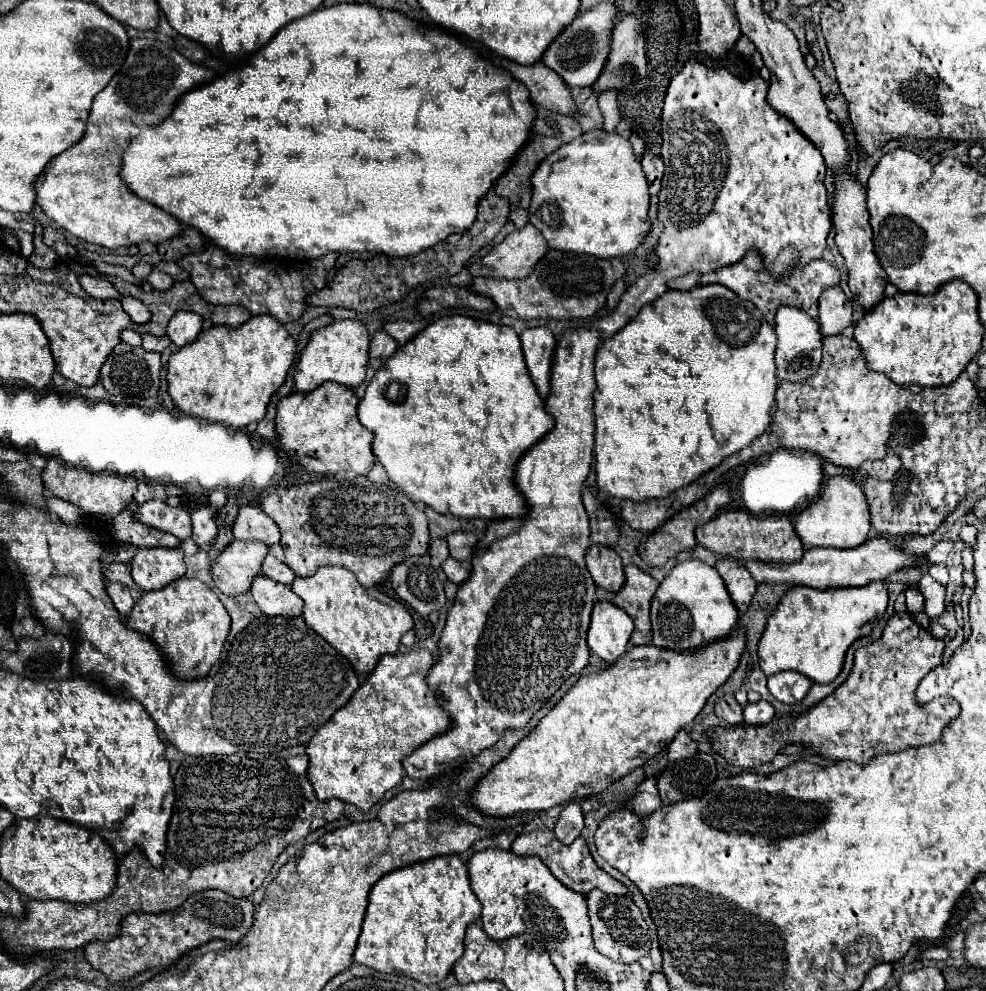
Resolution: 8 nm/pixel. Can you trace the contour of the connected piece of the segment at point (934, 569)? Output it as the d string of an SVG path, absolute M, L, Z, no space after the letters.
M932 564L930 566L930 570L928 570L928 574L936 580L936 582L940 582L940 584L948 584L948 568L946 568L946 564Z

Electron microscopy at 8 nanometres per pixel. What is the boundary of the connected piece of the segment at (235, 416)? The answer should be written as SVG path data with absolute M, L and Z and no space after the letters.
M252 316L238 328L212 326L204 330L196 342L182 346L178 352L170 356L166 374L168 394L174 406L178 406L184 414L208 422L220 422L240 430L246 428L250 422L260 422L264 418L272 394L286 380L286 374L294 362L294 354L296 354L296 340L272 316Z

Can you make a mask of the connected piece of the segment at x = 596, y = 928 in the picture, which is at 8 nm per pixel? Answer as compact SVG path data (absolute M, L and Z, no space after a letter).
M598 890L586 894L588 902L588 916L592 924L592 938L594 946L600 954L616 960L616 962L636 962L638 958L646 956L656 944L656 928L654 924L640 912L640 908L628 896L606 896Z

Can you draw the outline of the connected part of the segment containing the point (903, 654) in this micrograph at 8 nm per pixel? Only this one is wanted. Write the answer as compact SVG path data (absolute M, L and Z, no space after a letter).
M896 612L890 616L878 640L856 650L848 680L802 718L776 718L764 726L736 726L734 730L714 728L706 734L714 740L714 750L722 754L728 764L740 768L756 768L770 762L788 742L810 744L826 758L852 760L858 764L868 764L876 754L934 744L934 740L942 738L944 726L958 718L960 704L951 697L941 697L918 706L914 690L930 670L942 664L942 658L944 640L934 638L926 628L916 624L908 612Z

